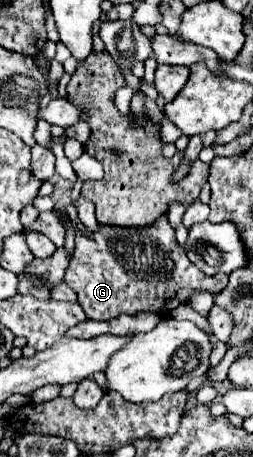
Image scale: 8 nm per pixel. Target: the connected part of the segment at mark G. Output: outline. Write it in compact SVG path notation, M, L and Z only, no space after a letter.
M167 217L159 219L151 227L101 227L97 233L81 233L77 229L75 235L75 253L73 261L65 273L65 283L73 287L79 295L79 305L87 311L89 319L107 321L121 313L137 313L137 311L155 311L159 315L169 315L177 305L187 303L193 291L211 291L217 293L227 287L229 275L213 275L207 277L203 271L189 261L185 251L175 241L175 231L167 223Z

